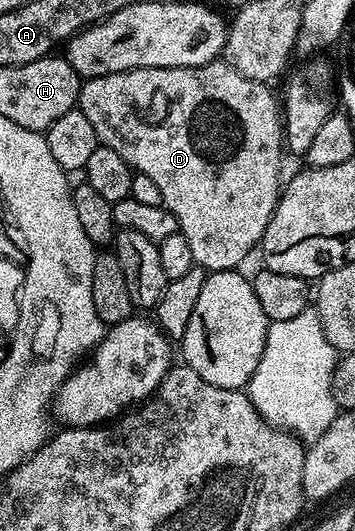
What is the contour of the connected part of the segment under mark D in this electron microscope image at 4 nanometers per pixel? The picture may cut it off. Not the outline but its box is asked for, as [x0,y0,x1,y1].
[79,59,283,273]

